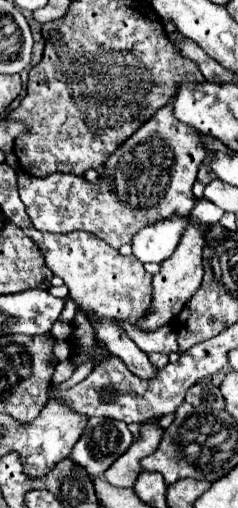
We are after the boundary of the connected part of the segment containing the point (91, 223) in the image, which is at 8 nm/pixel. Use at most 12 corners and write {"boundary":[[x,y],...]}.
{"boundary":[[170,104],[96,182],[18,172],[42,232],[112,248],[194,208],[206,156]]}

